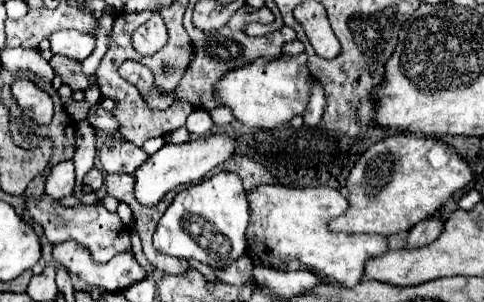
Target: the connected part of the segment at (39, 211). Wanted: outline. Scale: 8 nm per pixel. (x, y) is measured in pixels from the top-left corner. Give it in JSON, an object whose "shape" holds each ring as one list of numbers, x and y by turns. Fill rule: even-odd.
{"shape":[[40,196,28,202,28,214,42,224,46,238,52,244,64,242,64,240,76,240,80,242,84,248,90,250,90,254,94,256,94,262,102,264,108,262,112,256,116,256,122,250,130,250,132,252,132,242,130,242,130,228,120,220,120,216,116,212,108,212,102,204,90,204,90,206,74,206,74,208,62,208,58,206,56,200,52,200,50,196]]}

